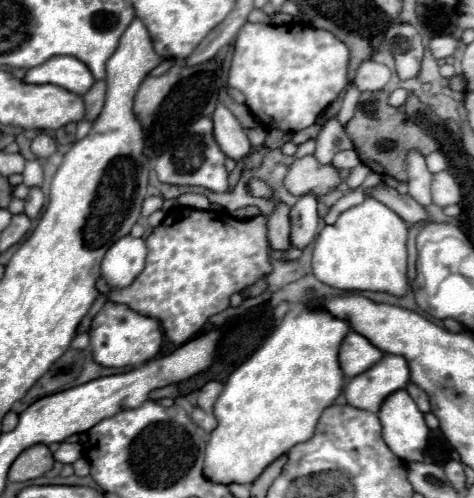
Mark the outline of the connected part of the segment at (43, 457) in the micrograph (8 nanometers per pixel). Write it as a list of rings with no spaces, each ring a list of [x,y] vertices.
[[[34,444],[26,448],[12,464],[8,472],[8,480],[26,482],[46,474],[54,466],[54,456],[46,444]]]

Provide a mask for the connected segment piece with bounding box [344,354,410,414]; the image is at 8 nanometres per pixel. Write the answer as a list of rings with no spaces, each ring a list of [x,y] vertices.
[[[386,354],[370,370],[350,378],[344,388],[346,402],[366,412],[378,412],[382,402],[396,390],[406,388],[410,382],[410,368],[402,356]]]

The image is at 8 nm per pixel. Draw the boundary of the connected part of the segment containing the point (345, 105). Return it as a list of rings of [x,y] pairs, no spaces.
[[[350,86],[350,90],[346,92],[346,96],[344,96],[344,100],[342,100],[342,108],[340,108],[338,116],[336,116],[336,120],[338,120],[342,126],[346,126],[346,124],[352,120],[354,110],[356,110],[356,104],[358,104],[358,98],[360,98],[360,92],[356,92],[356,86]]]

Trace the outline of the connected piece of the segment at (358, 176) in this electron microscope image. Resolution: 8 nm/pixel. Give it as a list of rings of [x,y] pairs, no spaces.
[[[358,164],[358,166],[356,166],[356,168],[352,168],[352,170],[350,170],[350,174],[346,176],[346,184],[348,184],[350,188],[358,188],[358,186],[362,186],[364,178],[368,176],[368,172],[370,172],[370,168],[368,168],[368,166]]]

